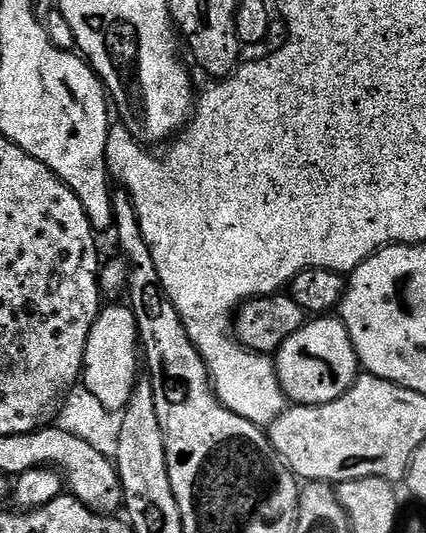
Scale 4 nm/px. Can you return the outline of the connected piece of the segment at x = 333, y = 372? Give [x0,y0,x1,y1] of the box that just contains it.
[273,316,360,406]

